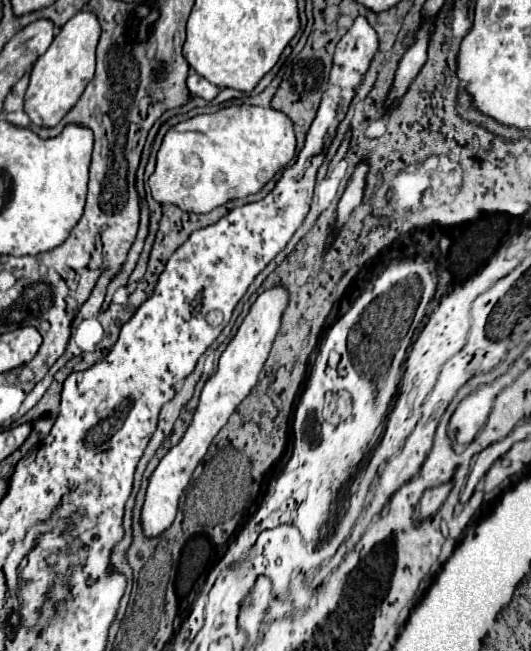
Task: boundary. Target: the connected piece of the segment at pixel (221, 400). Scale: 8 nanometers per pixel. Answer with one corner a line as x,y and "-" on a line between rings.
270,288
270,290
262,292
256,298
256,302
252,304
252,308
250,308
248,316
244,318
242,326
238,328
236,336
230,340
230,344
222,352
216,374
212,378
208,378
208,382
204,384
204,390
200,394
200,404
194,412
194,420
192,420
190,428
186,430
184,438
160,460
158,468
154,470
154,474
150,478
142,514
140,514
140,524
142,524
146,538
160,538
172,526
176,512
178,512
180,496
182,496
184,488
190,484
194,468
204,458
214,436
228,422
228,418
236,410
236,406
256,386
258,374
268,358
274,336
280,330
280,320
282,320
286,304
288,304
288,292
284,288

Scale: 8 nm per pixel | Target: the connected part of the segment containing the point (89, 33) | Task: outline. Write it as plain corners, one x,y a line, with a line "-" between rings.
78,12
60,28
54,42
50,44
46,54
36,60
30,74
24,112
30,116
32,124
52,128
70,112
72,106
76,106
84,88
94,76
94,54
98,38
100,38
100,24
92,12

